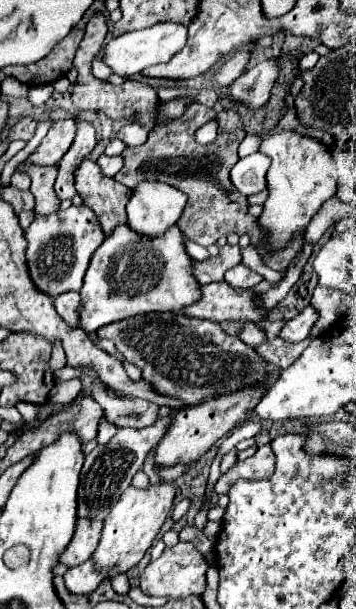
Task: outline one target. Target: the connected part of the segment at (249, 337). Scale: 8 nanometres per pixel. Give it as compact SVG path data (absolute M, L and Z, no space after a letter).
M247 324L243 330L241 330L241 334L239 334L239 338L245 342L245 344L249 344L249 346L259 346L261 342L265 342L265 334L263 334L263 330L259 330L255 324Z

